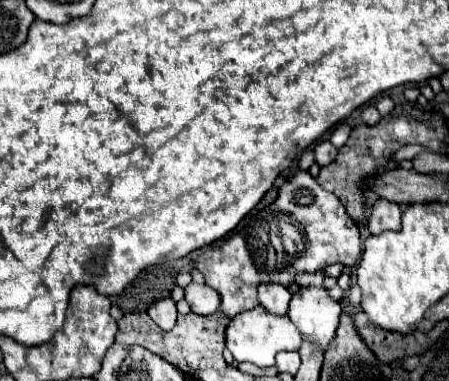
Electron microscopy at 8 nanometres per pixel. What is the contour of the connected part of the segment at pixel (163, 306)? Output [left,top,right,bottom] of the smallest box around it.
[148,298,176,330]

